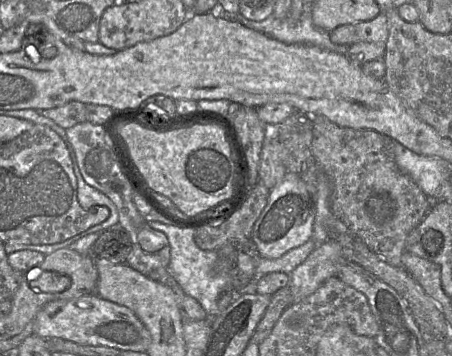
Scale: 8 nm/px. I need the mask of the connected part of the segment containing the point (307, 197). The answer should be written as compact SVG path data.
M287 172L283 180L270 190L268 202L253 226L251 239L262 258L276 259L310 240L314 221L313 187L308 186L297 174Z

